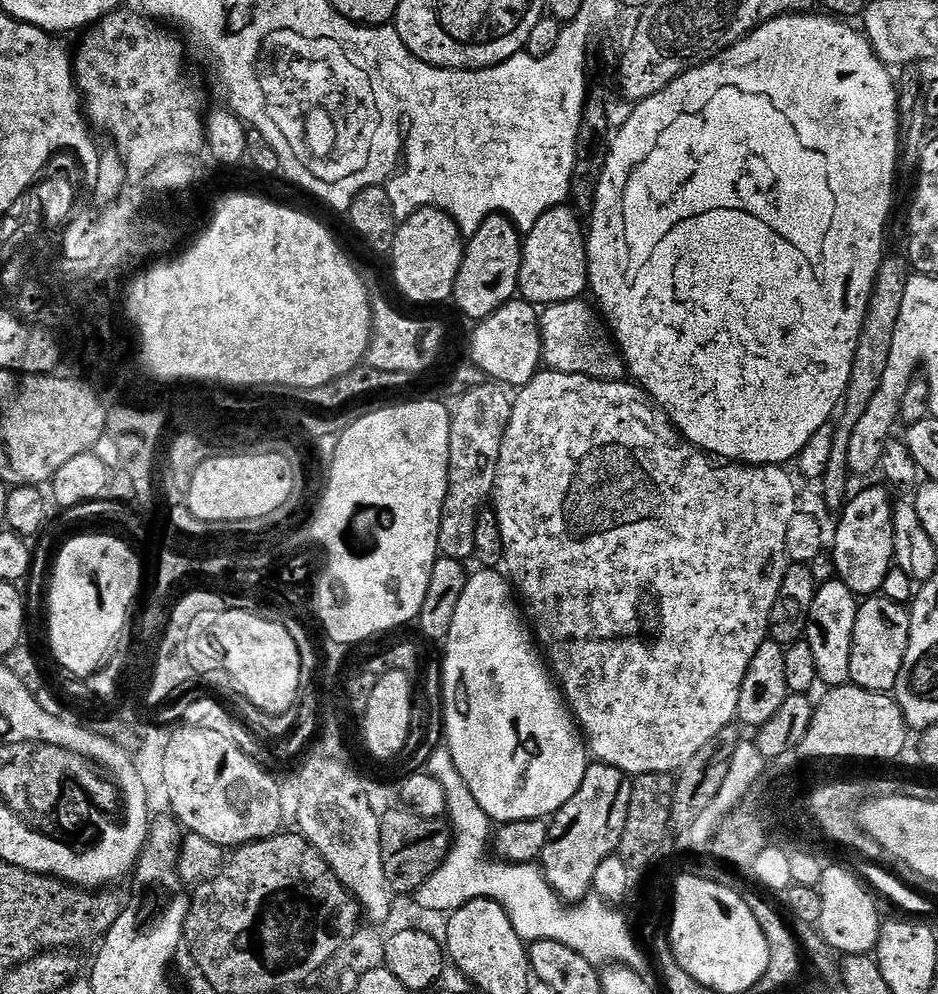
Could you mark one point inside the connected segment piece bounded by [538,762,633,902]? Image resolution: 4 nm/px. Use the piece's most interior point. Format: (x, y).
(582, 834)

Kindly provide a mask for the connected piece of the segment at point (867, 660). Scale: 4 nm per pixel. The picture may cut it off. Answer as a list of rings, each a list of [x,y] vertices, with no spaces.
[[[884,595],[869,596],[856,609],[854,622],[854,642],[850,650],[850,681],[857,688],[865,688],[871,692],[891,693],[898,682],[898,674],[902,670],[902,662],[906,658],[906,650],[910,642],[911,611],[905,605],[888,600]]]

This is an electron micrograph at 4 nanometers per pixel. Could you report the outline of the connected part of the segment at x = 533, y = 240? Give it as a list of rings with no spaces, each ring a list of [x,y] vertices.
[[[561,206],[546,210],[534,230],[523,237],[522,270],[519,295],[530,304],[547,306],[581,299],[588,286],[588,237],[576,208]]]

